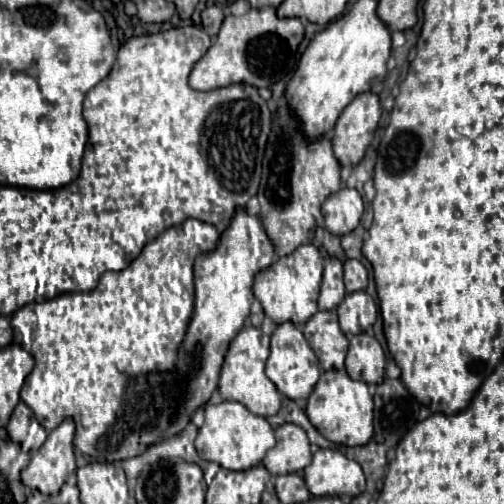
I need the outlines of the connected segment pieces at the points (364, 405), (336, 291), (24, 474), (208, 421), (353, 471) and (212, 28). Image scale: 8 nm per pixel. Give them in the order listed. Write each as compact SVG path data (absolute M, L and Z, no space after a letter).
M345 369L323 371L307 397L305 413L313 427L339 445L365 445L373 436L374 402L367 383L353 381Z
M327 259L319 295L319 309L335 309L345 297L343 287L343 263L337 259Z
M65 419L55 427L47 441L33 453L31 463L21 471L21 479L27 487L37 489L45 495L55 495L67 481L69 463L73 461L73 419Z
M223 401L219 405L205 407L205 423L197 433L195 449L201 459L213 461L223 469L245 471L255 465L263 465L265 453L275 445L275 435L265 417L253 415L245 405L235 401Z
M317 449L309 467L303 469L303 479L315 497L357 497L365 489L365 475L361 465L335 449Z
M211 5L211 7L207 7L203 13L201 13L201 23L203 23L203 29L211 35L211 37L215 37L217 35L217 31L219 31L219 27L221 27L221 23L223 23L223 11L219 9L219 7L215 7L215 5Z

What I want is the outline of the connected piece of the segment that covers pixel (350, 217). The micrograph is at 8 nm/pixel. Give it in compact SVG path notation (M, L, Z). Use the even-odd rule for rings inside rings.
M339 189L327 197L321 211L325 217L325 229L341 237L359 225L363 215L363 201L357 189Z

